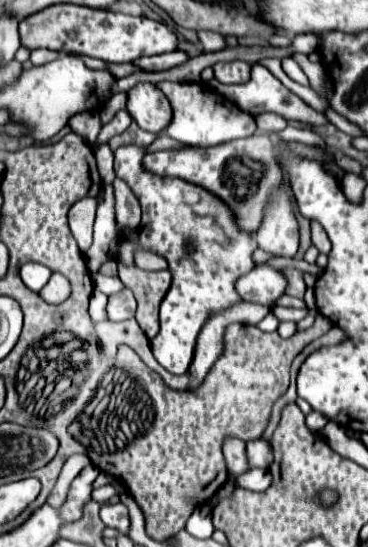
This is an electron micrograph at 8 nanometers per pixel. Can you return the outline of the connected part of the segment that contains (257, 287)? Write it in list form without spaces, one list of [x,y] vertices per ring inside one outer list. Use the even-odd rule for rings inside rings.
[[[260,263],[248,275],[240,277],[236,283],[236,291],[244,297],[244,301],[275,306],[275,301],[284,294],[287,280],[280,269]]]

